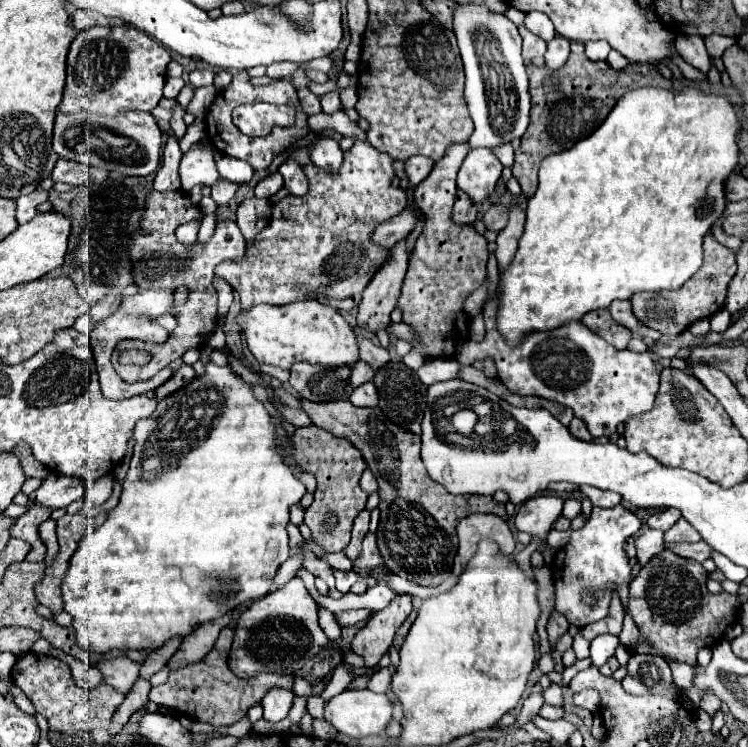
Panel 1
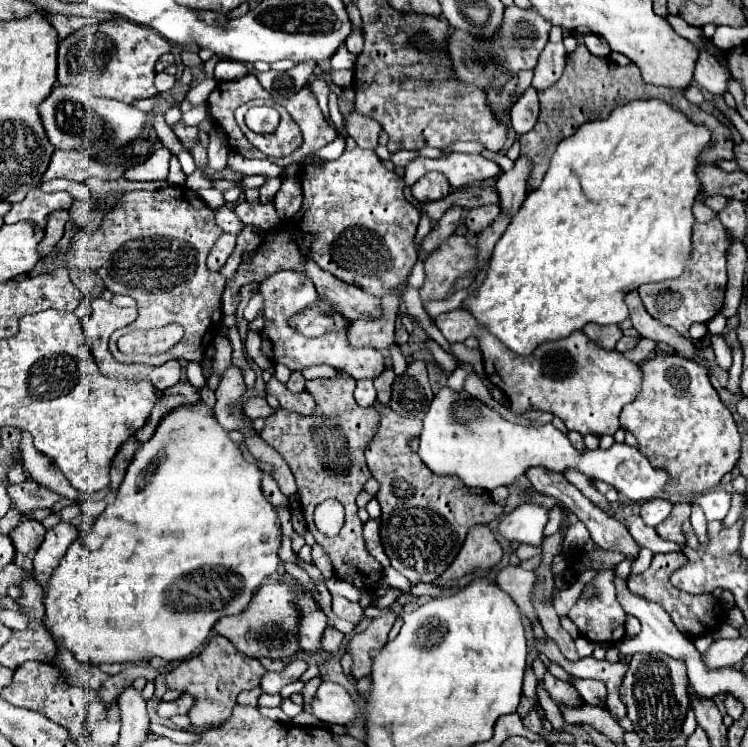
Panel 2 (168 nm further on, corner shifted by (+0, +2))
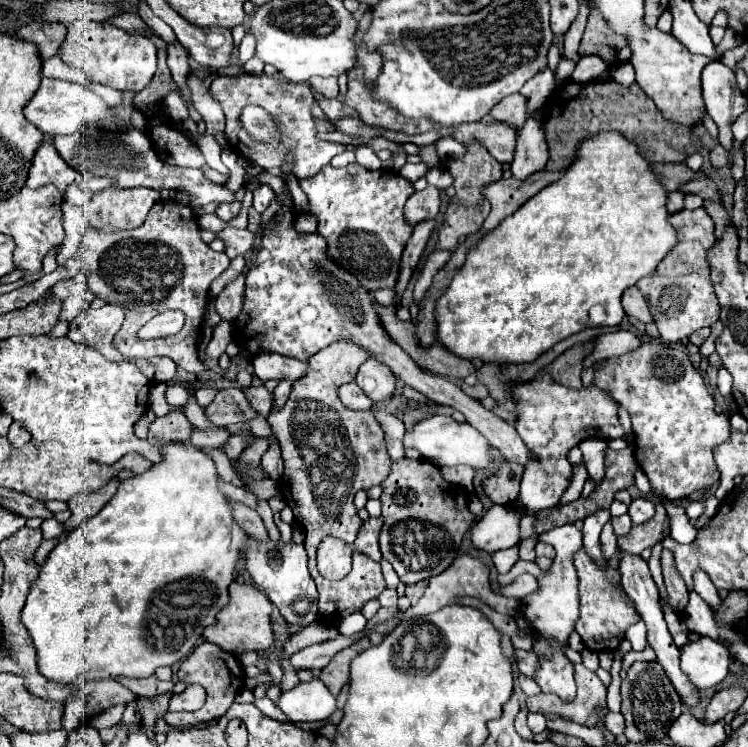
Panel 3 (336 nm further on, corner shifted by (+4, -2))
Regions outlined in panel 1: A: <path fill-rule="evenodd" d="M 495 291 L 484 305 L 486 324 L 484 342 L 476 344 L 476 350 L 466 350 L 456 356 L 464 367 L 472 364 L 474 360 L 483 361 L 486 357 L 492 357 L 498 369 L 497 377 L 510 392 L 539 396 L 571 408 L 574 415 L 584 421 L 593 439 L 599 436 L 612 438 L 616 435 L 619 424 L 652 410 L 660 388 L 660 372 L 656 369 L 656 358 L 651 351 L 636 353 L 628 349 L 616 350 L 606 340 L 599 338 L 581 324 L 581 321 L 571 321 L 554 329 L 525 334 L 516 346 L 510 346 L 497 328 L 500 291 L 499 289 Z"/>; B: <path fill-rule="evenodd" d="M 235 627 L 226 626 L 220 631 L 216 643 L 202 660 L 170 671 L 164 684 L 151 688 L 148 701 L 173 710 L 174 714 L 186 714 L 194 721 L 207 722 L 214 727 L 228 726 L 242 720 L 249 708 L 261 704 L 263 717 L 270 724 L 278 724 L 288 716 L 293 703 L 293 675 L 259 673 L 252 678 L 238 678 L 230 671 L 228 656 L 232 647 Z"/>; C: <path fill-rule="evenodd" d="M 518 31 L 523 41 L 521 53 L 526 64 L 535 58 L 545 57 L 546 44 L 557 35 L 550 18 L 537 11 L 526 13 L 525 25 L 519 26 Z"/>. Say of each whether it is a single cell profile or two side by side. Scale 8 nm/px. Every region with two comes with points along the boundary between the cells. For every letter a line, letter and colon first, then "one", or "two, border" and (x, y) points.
A: one
B: two, border (292, 691), (290, 689), (273, 687), (263, 696), (261, 703)
C: two, border (525, 25), (526, 28), (547, 42)

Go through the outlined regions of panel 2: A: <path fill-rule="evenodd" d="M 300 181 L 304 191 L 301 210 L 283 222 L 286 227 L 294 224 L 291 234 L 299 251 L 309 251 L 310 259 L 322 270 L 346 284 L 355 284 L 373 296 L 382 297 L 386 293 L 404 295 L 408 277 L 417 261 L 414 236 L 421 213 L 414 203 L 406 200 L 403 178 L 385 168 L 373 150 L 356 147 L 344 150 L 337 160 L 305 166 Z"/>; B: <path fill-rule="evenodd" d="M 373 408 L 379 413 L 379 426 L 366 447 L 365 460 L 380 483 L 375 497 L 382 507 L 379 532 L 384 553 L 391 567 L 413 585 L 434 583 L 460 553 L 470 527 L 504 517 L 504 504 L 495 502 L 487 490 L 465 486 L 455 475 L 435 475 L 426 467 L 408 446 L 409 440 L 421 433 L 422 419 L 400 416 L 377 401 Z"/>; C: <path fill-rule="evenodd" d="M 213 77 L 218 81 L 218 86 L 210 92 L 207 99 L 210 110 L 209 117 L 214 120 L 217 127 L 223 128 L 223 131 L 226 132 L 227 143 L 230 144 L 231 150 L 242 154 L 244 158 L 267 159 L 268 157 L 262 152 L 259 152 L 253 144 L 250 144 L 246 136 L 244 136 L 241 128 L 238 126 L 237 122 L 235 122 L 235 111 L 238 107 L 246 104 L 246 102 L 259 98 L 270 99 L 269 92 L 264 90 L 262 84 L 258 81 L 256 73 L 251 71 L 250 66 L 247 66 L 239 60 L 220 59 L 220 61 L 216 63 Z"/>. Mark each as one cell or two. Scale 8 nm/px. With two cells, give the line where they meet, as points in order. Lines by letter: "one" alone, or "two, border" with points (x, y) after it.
A: one
B: one
C: two, border (250, 72), (238, 79), (230, 79), (218, 83)

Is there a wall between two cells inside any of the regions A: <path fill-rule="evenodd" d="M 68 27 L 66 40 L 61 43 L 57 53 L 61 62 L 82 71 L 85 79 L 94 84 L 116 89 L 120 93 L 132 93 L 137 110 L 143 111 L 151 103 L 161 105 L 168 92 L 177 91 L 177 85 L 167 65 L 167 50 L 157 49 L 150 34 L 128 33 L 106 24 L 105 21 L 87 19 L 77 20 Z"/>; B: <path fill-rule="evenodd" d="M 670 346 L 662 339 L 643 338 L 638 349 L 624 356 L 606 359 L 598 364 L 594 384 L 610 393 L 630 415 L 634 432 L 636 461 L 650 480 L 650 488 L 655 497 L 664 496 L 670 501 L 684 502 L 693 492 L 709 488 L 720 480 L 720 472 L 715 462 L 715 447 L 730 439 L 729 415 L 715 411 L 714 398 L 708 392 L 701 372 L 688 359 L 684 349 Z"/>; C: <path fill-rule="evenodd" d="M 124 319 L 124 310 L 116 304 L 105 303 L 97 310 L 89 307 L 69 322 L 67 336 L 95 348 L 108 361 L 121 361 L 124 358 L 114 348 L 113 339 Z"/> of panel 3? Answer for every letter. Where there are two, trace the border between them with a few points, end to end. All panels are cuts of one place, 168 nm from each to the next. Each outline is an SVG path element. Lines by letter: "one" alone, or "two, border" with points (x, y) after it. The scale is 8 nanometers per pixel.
A: two, border (158, 49), (155, 71), (145, 86), (135, 95)
B: one
C: one

